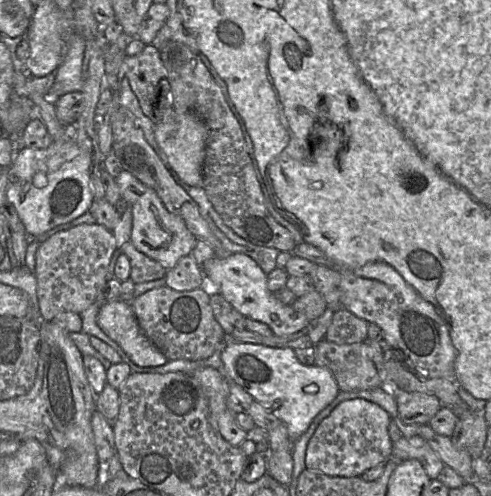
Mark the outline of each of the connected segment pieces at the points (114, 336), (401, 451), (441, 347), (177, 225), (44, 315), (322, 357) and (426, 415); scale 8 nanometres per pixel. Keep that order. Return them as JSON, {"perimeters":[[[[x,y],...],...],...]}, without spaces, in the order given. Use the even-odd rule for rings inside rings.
{"perimeters":[[[[106,301],[97,314],[97,324],[136,365],[154,367],[169,361],[139,327],[130,302]]],[[[401,436],[398,441],[392,444],[391,458],[398,461],[417,459],[431,480],[437,479],[444,467],[444,463],[436,452],[420,436],[409,438]]],[[[306,242],[296,244],[292,254],[337,269],[341,274],[342,307],[378,325],[383,331],[384,341],[394,349],[398,360],[418,378],[446,378],[457,382],[454,371],[456,349],[444,320],[434,305],[425,300],[392,266],[370,262],[355,269],[340,267],[320,249]]],[[[122,169],[115,177],[120,197],[132,207],[132,230],[130,241],[137,250],[158,261],[167,271],[183,256],[192,254],[197,238],[188,230],[184,220],[170,213],[154,189],[146,186],[130,172]]],[[[98,223],[76,225],[39,243],[35,277],[41,321],[51,321],[62,312],[80,314],[88,309],[104,291],[106,273],[116,248],[112,231]]],[[[323,339],[316,346],[315,365],[327,367],[343,392],[382,386],[381,377],[363,342],[337,344]]],[[[394,392],[398,415],[404,424],[428,424],[442,407],[439,399],[421,392]]]]}

